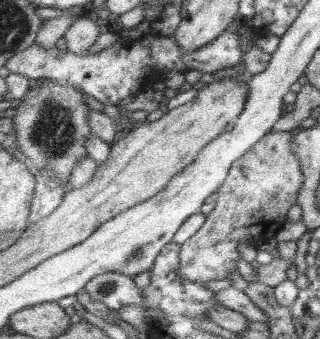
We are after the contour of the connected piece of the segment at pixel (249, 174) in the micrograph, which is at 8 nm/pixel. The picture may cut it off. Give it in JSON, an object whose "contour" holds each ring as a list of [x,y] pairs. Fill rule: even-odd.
{"contour":[[[289,131],[269,132],[260,138],[242,158],[233,163],[217,192],[215,207],[210,214],[207,214],[202,228],[181,245],[178,270],[181,276],[197,283],[227,278],[231,271],[237,269],[237,261],[241,257],[236,249],[239,242],[258,248],[262,242],[274,238],[276,231],[289,221],[287,210],[296,204],[296,196],[303,184],[301,163],[293,153],[293,137],[294,135]]]}

